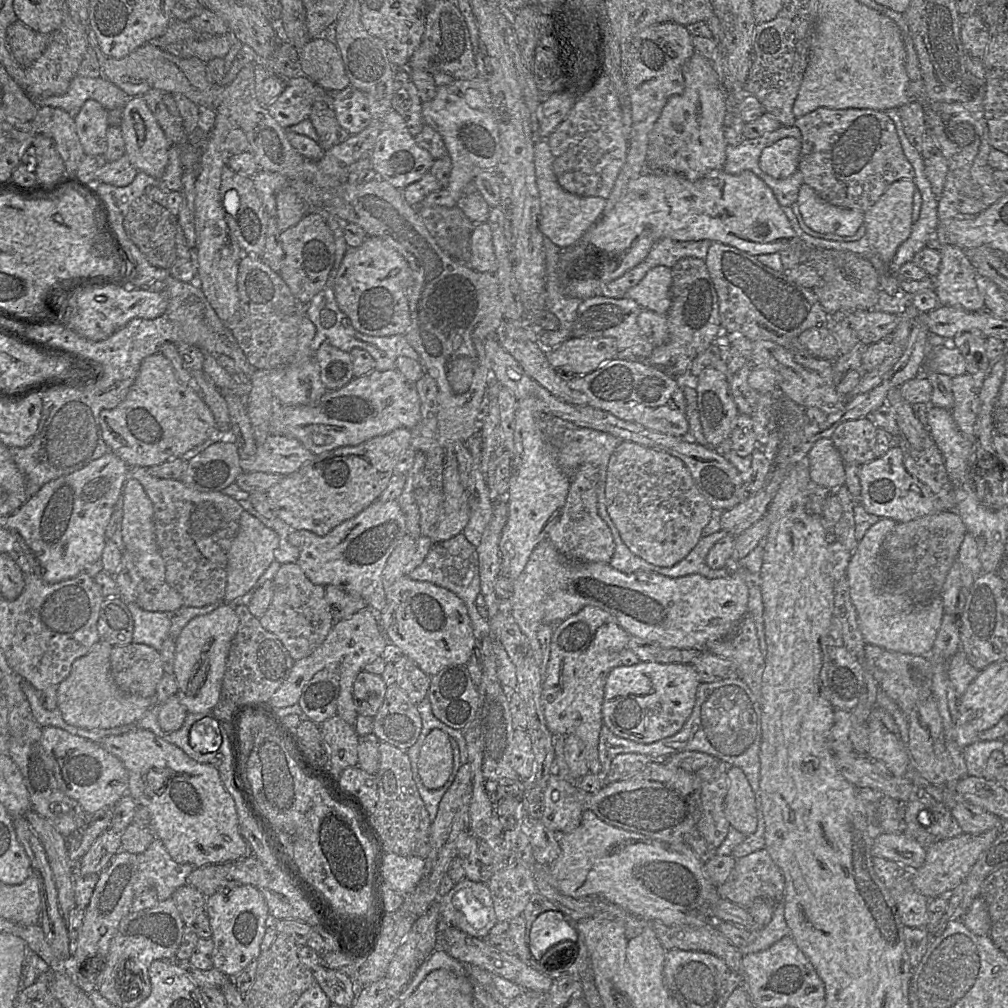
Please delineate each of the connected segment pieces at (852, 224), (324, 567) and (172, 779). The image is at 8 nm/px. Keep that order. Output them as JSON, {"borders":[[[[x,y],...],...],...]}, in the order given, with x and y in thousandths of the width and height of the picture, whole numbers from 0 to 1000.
{"borders":[[[[800,183],[793,188],[790,203],[800,224],[812,231],[846,234],[857,221],[857,211],[827,204]]],[[[372,497],[322,532],[304,526],[295,527],[301,532],[295,560],[311,579],[333,581],[359,593],[373,609],[381,606],[384,598],[380,565],[390,546],[405,530],[403,514],[395,497]]],[[[137,723],[117,730],[108,730],[97,738],[116,751],[125,762],[128,770],[127,788],[137,799],[147,803],[150,810],[149,821],[174,855],[199,861],[235,854],[250,848],[247,838],[237,824],[232,793],[223,783],[217,765],[212,760],[196,757],[181,743],[148,724]]]]}

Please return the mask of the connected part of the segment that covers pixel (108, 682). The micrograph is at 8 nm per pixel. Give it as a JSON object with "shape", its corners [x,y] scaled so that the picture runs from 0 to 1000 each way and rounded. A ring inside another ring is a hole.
{"shape":[[[103,636],[96,637],[84,651],[71,659],[68,671],[58,680],[57,703],[66,718],[85,724],[109,723],[133,717],[155,700],[153,692],[142,692],[119,686],[110,670],[111,644]]]}

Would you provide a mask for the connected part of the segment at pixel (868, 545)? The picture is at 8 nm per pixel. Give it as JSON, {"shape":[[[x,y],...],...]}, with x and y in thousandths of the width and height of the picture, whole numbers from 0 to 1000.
{"shape":[[[877,514],[865,521],[845,548],[839,565],[843,592],[849,604],[850,617],[859,639],[882,646],[921,651],[926,643],[937,610],[934,591],[918,599],[907,598],[902,591],[887,586],[875,563],[875,541],[890,520]]]}

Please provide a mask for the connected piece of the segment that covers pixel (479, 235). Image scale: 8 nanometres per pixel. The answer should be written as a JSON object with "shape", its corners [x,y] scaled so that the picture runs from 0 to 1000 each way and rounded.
{"shape":[[[485,221],[472,222],[467,234],[465,264],[475,270],[491,271],[494,266]]]}

